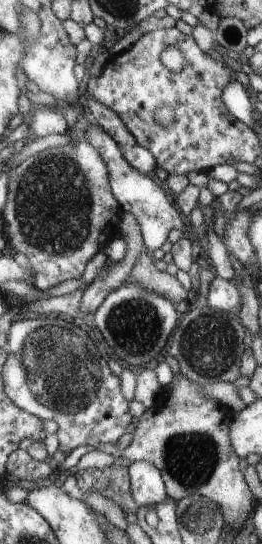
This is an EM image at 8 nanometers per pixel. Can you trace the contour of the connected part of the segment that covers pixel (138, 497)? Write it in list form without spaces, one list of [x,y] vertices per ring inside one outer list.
[[[135,461],[128,468],[131,497],[138,507],[169,501],[161,471],[147,461]]]

